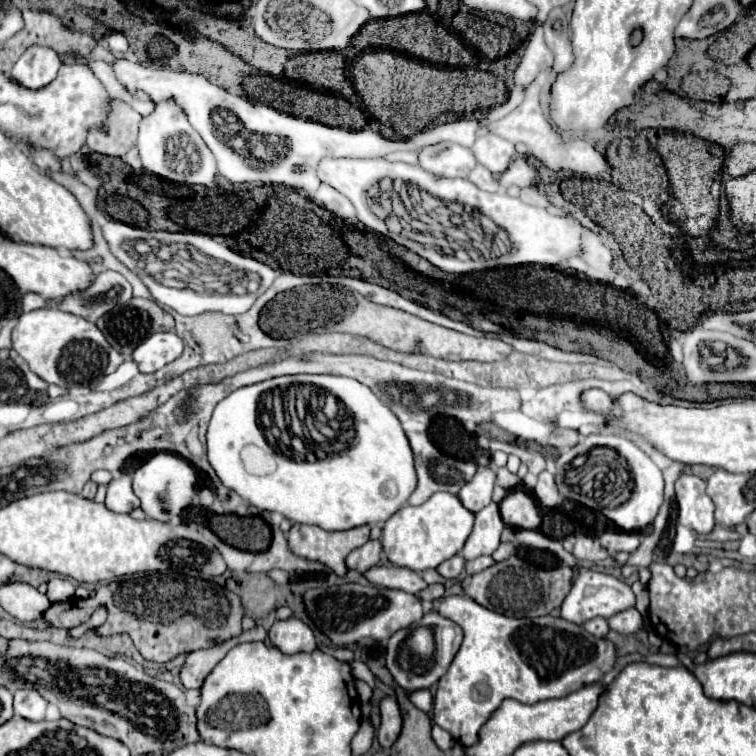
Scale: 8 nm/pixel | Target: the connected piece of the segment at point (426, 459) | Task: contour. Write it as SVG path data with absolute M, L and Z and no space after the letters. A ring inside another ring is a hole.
M406 432L408 440L410 440L410 446L412 446L412 452L414 452L414 464L416 464L416 474L418 474L418 486L416 490L412 492L412 496L408 498L408 504L412 506L418 506L422 502L426 502L434 492L452 492L452 494L458 494L460 488L474 476L476 472L476 462L470 462L470 460L456 460L456 458L450 458L450 456L444 456L428 438L428 434L424 432Z

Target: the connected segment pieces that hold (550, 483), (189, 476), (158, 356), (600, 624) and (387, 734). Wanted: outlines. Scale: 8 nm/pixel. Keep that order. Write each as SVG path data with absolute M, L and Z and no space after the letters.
M544 470L544 472L538 474L538 480L536 480L536 486L534 486L532 492L534 492L534 498L542 506L548 506L548 508L556 506L558 500L560 500L560 494L558 494L556 484L554 484L554 476L548 470Z
M158 452L134 472L132 488L136 496L140 498L142 510L148 514L148 518L168 522L190 504L192 496L196 494L194 484L196 484L196 474L188 460L184 460L182 456L170 454L170 452Z
M158 332L140 344L134 350L132 358L138 364L140 372L152 374L152 372L164 368L166 364L174 362L176 358L180 358L182 350L184 350L184 342L178 334Z
M594 618L594 620L586 622L584 628L586 628L588 632L592 632L594 636L600 636L600 638L604 638L604 636L608 634L608 624L606 624L604 618Z
M384 696L380 702L380 712L382 712L382 724L378 730L378 742L382 748L390 748L402 730L400 708L396 706L396 700L392 696Z

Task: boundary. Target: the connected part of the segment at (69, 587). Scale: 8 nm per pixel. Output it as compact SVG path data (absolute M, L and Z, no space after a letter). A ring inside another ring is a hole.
M54 578L48 582L48 598L50 602L64 602L74 598L76 586L66 578Z

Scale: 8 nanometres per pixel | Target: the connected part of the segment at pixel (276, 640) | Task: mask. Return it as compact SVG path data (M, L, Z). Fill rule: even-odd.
M290 616L288 620L276 620L268 636L272 644L280 648L284 654L316 650L316 638L312 628L296 616Z

